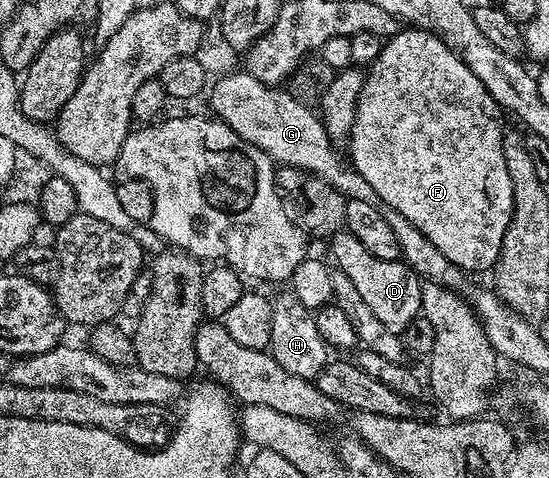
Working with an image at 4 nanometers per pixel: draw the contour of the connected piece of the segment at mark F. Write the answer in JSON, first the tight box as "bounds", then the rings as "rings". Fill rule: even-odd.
{"bounds":[349,27,513,275],"rings":[[[414,27],[400,28],[397,35],[386,38],[382,42],[383,50],[379,53],[379,58],[372,63],[371,69],[366,74],[366,81],[363,90],[359,95],[359,106],[356,107],[356,121],[353,123],[349,148],[351,147],[350,164],[373,187],[375,197],[378,198],[384,206],[401,211],[413,227],[417,227],[449,259],[457,268],[474,275],[482,269],[487,271],[494,270],[495,260],[499,257],[501,243],[505,239],[505,231],[511,222],[513,215],[513,183],[509,179],[509,167],[505,167],[505,151],[503,150],[503,135],[505,126],[503,126],[504,114],[499,108],[499,104],[485,91],[481,79],[465,67],[465,63],[434,33],[429,33],[425,29],[416,29]]]}

